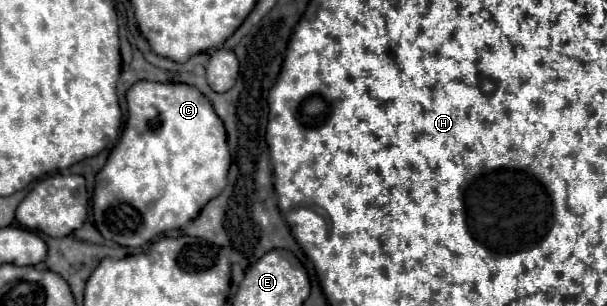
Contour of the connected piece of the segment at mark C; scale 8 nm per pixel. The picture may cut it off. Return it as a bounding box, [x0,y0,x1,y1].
[93,81,231,247]

